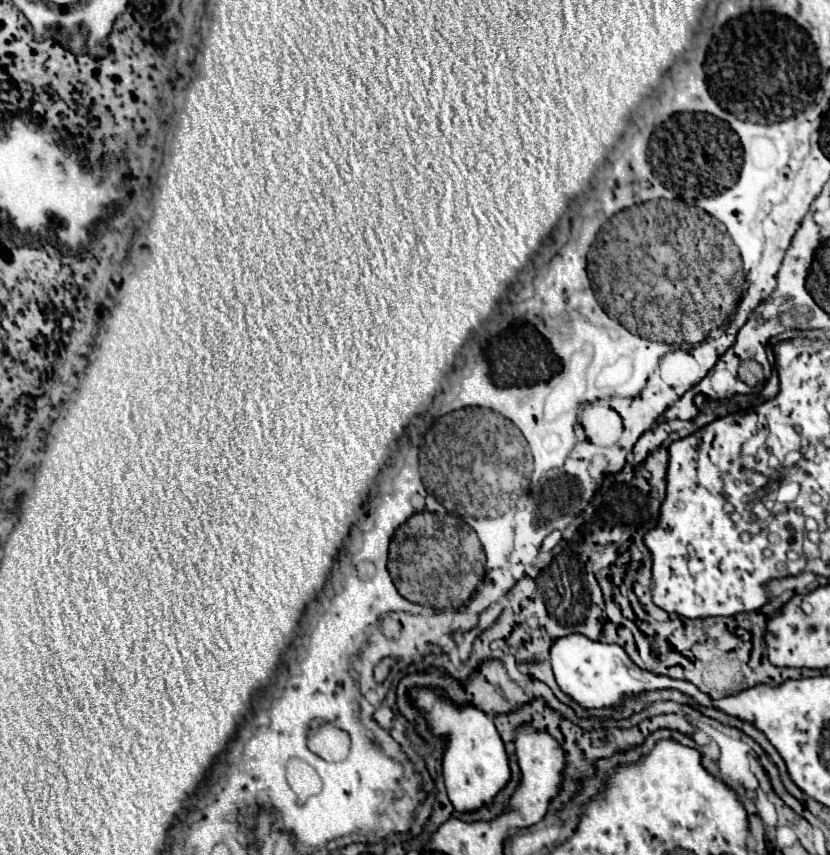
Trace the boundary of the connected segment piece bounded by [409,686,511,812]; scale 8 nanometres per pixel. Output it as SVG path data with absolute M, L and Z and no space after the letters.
M411 688L409 698L427 720L431 734L445 742L441 766L445 788L453 806L459 812L469 812L477 810L481 804L491 804L497 792L511 778L507 752L493 720L473 704L453 706L453 700L439 688Z

